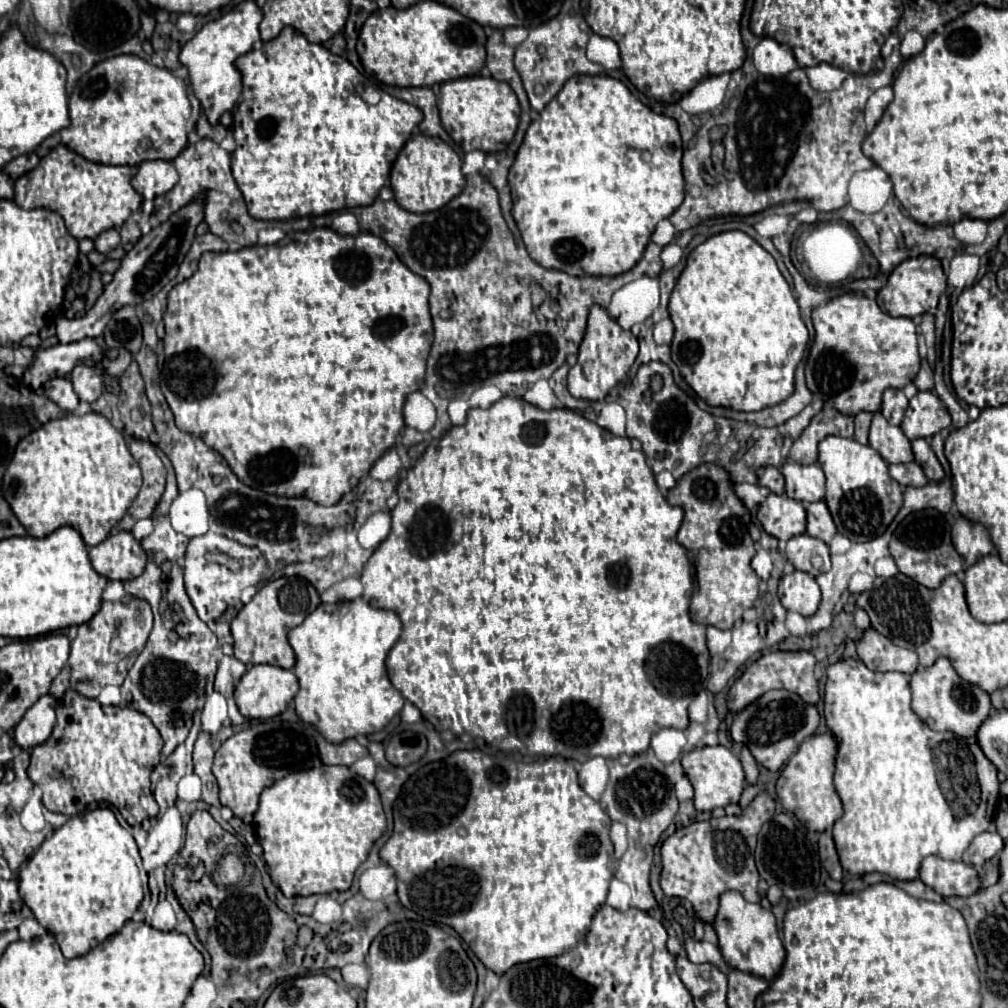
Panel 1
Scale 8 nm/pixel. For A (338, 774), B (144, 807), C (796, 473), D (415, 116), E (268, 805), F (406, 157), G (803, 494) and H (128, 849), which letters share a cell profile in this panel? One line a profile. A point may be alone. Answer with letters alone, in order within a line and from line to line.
A E
B
C G
D
F
H

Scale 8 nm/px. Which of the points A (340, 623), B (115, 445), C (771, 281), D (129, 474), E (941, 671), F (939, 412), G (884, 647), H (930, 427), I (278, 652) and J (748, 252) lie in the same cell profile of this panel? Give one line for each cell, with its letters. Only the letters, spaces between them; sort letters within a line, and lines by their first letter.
A
B D
C J
E
F H
G
I

